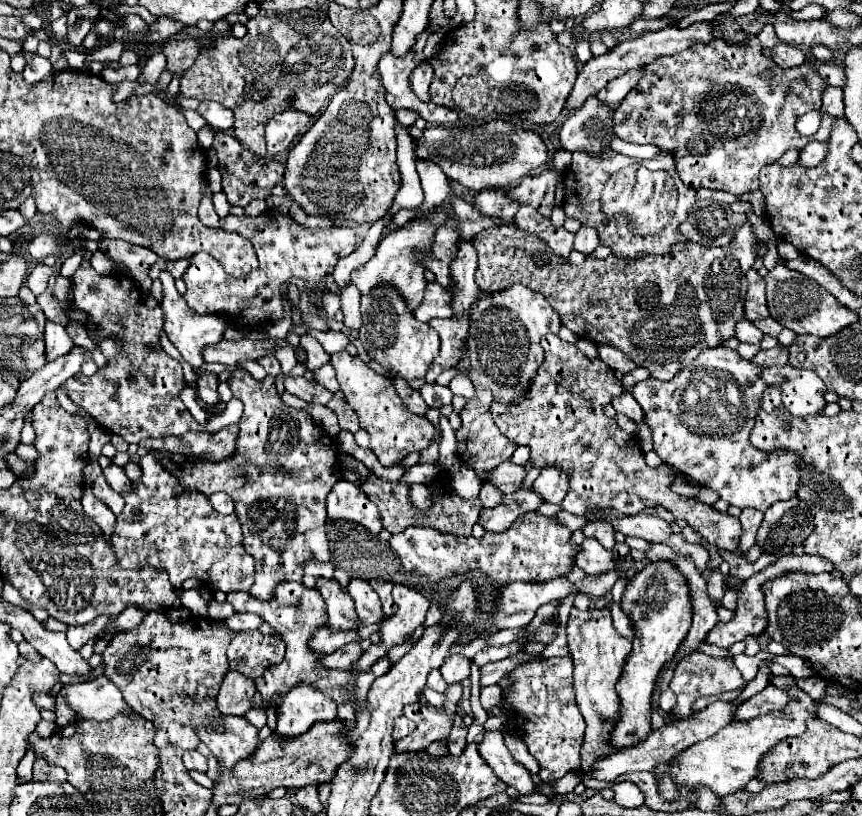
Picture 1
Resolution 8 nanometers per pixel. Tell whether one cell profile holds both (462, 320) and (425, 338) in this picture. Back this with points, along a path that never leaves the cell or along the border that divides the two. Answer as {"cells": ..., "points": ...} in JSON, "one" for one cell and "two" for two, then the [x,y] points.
{"cells":"two","points":[[426,382],[427,371],[440,351],[439,334],[428,323]]}

